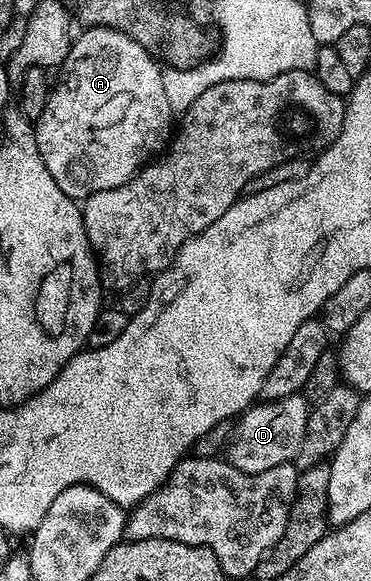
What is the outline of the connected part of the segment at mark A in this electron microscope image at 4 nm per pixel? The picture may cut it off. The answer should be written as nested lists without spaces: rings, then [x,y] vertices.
[[[91,26],[82,31],[78,38],[76,35],[72,39],[60,71],[61,83],[50,89],[49,102],[35,122],[39,156],[43,156],[47,172],[51,172],[51,180],[74,200],[84,200],[95,192],[107,192],[119,188],[119,184],[127,184],[127,180],[168,147],[175,130],[175,115],[171,104],[167,104],[167,92],[163,92],[165,75],[162,67],[157,67],[158,59],[134,38],[118,30]]]

